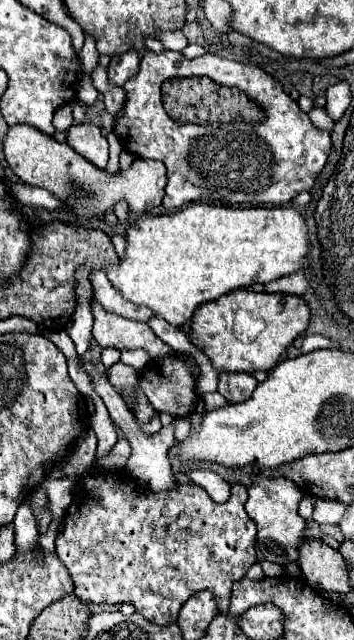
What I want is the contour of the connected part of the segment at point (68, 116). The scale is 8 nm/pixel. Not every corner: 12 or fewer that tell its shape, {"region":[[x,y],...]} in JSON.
{"region":[[65,104],[54,114],[54,128],[64,132],[73,125],[72,109]]}

